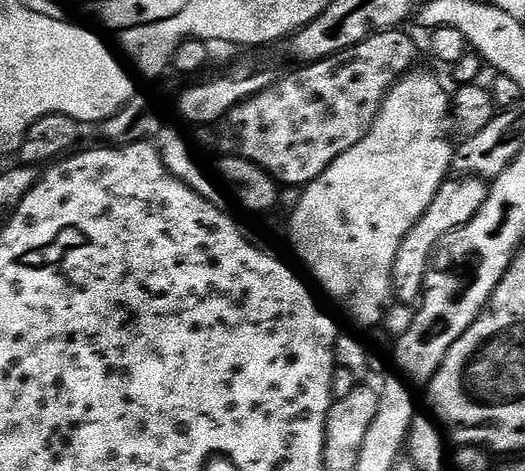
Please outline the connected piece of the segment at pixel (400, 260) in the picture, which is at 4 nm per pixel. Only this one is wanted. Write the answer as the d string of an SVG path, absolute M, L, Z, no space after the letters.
M453 175L444 181L443 186L434 194L434 202L422 214L422 218L406 234L402 246L396 255L396 261L392 267L392 291L395 299L404 304L415 305L424 295L424 279L428 273L428 261L432 259L438 242L446 234L450 234L458 226L470 222L478 210L482 210L482 202L488 197L489 181L481 176Z

